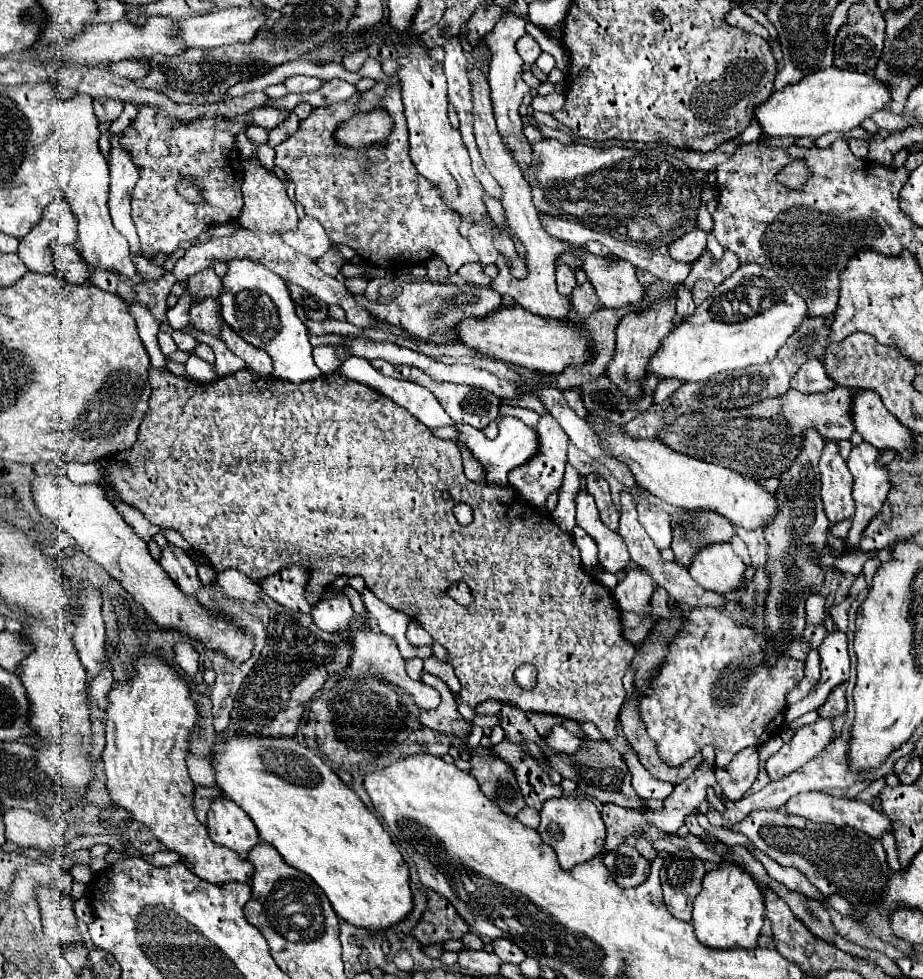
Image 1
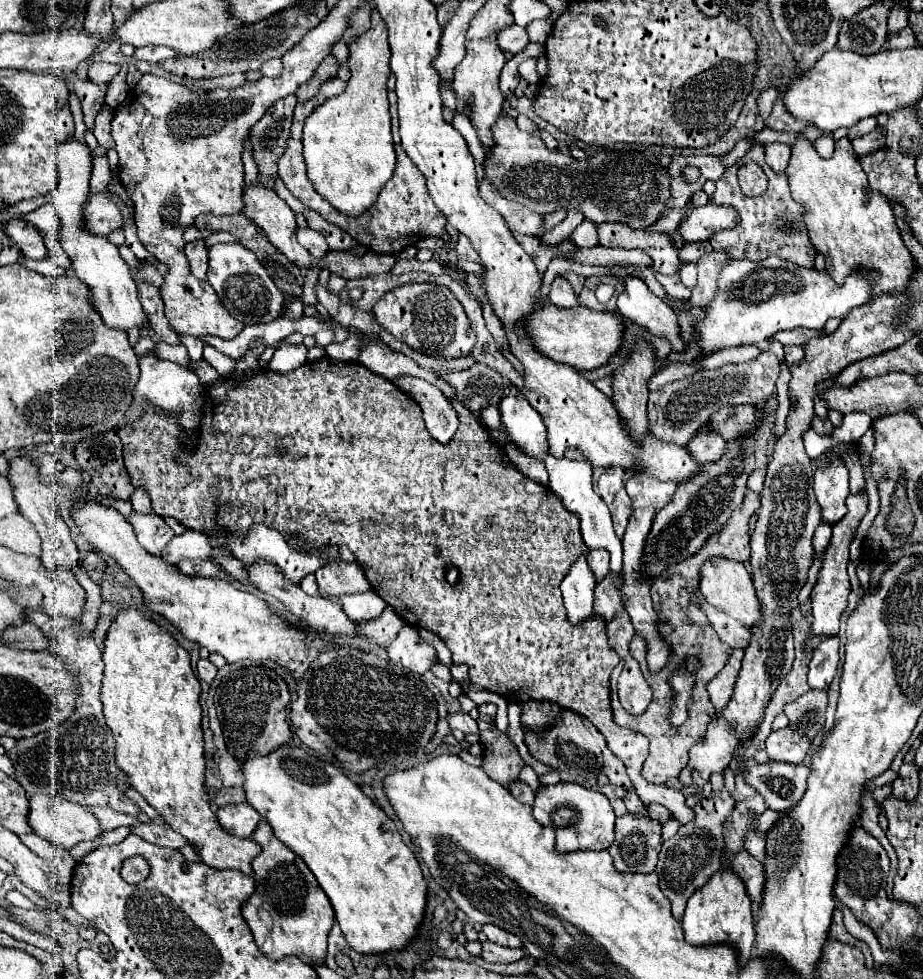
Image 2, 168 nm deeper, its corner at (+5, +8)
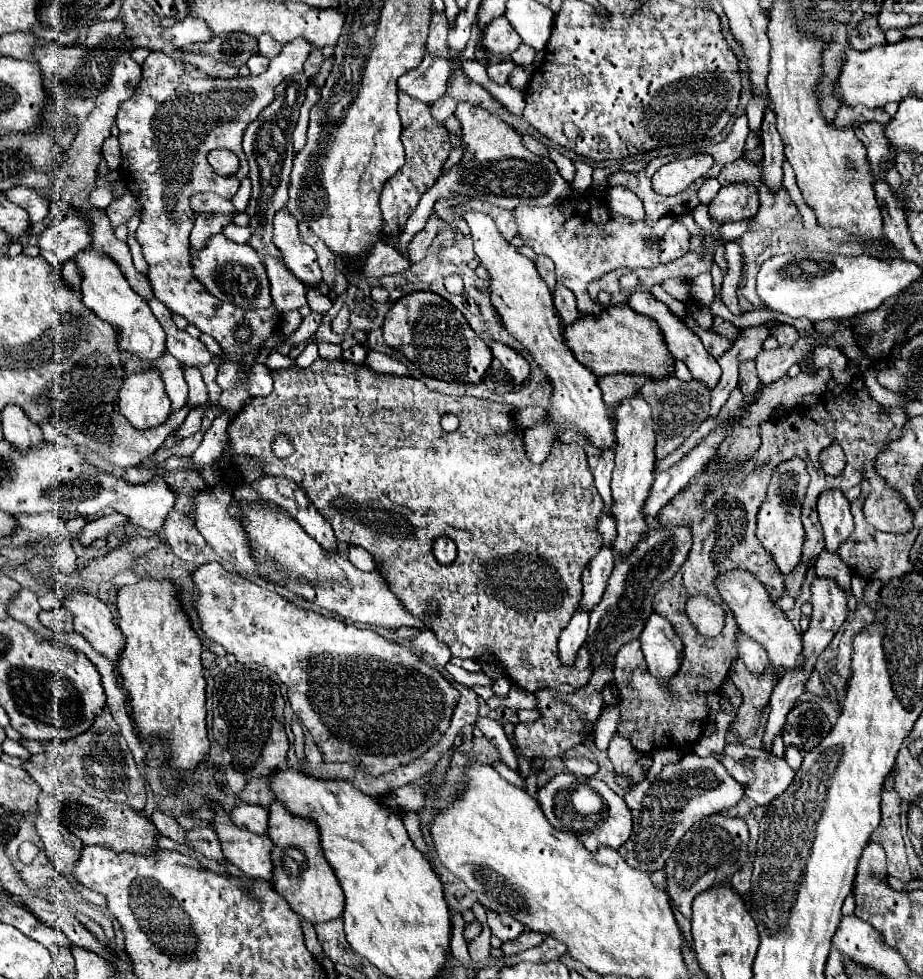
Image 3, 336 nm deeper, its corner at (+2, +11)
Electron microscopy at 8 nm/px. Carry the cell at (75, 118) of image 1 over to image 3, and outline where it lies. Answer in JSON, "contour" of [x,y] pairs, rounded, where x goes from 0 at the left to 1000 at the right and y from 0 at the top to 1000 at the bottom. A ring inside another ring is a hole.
{"contour":[[[90,255],[81,264],[81,270],[88,276],[88,300],[90,311],[101,317],[109,327],[118,329],[129,339],[129,355],[151,362],[157,368],[168,368],[179,360],[179,339],[172,331],[172,327],[166,323],[161,311],[140,292],[138,284],[133,282],[131,274],[127,272],[120,261],[114,261],[105,255]]]}

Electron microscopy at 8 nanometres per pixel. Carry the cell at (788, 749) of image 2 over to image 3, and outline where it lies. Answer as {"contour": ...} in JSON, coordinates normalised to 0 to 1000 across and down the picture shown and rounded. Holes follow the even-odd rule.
{"contour":[[[853,762],[850,764],[850,776],[853,776],[853,780],[857,782],[857,784],[868,784],[868,780],[870,780],[870,764],[868,762]]]}

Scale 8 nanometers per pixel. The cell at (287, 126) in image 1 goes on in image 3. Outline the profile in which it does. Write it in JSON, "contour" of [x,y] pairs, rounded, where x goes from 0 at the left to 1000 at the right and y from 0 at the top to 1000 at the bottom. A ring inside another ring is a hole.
{"contour":[[[328,74],[313,78],[307,86],[298,90],[298,102],[283,114],[283,118],[268,129],[263,137],[263,155],[270,163],[270,182],[274,188],[274,198],[268,210],[270,219],[270,233],[272,233],[272,245],[270,251],[278,259],[296,261],[304,266],[302,253],[296,249],[296,221],[300,215],[311,210],[313,204],[313,178],[317,172],[320,153],[315,147],[315,135],[320,133],[320,127],[324,123],[324,110],[330,102],[330,92],[335,88],[335,82]]]}

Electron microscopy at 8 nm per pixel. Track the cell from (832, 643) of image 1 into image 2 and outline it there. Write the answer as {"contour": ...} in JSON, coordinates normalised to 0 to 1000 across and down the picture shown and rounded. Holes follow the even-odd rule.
{"contour":[[[895,651],[880,667],[875,679],[875,700],[880,704],[897,704],[908,679],[908,651]]]}

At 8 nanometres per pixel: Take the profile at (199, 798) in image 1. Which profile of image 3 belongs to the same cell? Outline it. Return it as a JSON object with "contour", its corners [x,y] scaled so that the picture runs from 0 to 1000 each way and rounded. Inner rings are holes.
{"contour":[[[276,795],[276,797],[272,797],[272,799],[261,807],[261,811],[257,813],[257,817],[263,819],[263,821],[278,821],[278,823],[291,825],[294,819],[298,817],[298,813],[294,813],[287,795]]]}

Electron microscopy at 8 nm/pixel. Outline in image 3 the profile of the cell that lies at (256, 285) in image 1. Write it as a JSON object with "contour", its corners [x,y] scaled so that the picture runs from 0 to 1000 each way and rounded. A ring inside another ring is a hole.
{"contour":[[[233,239],[220,253],[220,257],[207,259],[207,268],[216,288],[237,306],[255,311],[257,315],[263,317],[281,317],[296,313],[287,270],[272,251],[255,249],[246,245],[242,239]]]}

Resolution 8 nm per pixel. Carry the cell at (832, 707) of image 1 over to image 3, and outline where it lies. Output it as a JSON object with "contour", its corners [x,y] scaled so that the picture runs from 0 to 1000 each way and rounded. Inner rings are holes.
{"contour":[[[866,717],[853,729],[853,737],[848,742],[848,758],[850,760],[866,760],[872,762],[870,766],[876,768],[883,764],[900,746],[900,737],[896,729],[889,725],[885,717]]]}

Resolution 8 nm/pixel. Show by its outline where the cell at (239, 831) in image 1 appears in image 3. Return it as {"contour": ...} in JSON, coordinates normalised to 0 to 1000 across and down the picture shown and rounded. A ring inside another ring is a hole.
{"contour":[[[259,821],[250,829],[252,842],[257,842],[263,848],[276,850],[276,852],[289,850],[289,836],[291,836],[291,829],[287,825],[272,823],[272,821]]]}

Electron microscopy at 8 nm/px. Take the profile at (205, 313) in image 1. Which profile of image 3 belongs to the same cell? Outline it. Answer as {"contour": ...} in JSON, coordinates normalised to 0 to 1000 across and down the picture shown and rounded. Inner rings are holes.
{"contour":[[[320,39],[294,61],[289,74],[255,80],[231,80],[207,65],[187,61],[181,55],[164,53],[155,63],[155,76],[146,96],[129,108],[125,121],[131,145],[129,178],[133,188],[153,206],[153,231],[148,233],[146,243],[155,251],[155,261],[161,270],[159,282],[166,300],[185,319],[205,327],[205,331],[213,333],[220,341],[231,343],[248,368],[261,368],[263,362],[281,358],[283,349],[298,339],[302,323],[298,315],[263,317],[244,311],[213,286],[205,264],[205,239],[209,235],[207,200],[216,196],[233,196],[250,204],[257,198],[261,182],[270,176],[261,151],[265,131],[289,106],[294,106],[298,88],[311,78],[328,74],[328,65],[337,51],[339,45],[333,39]],[[235,151],[250,153],[259,161],[259,174],[252,180],[239,180],[226,170],[224,157]],[[263,331],[272,337],[268,349],[257,347],[257,337]]]}

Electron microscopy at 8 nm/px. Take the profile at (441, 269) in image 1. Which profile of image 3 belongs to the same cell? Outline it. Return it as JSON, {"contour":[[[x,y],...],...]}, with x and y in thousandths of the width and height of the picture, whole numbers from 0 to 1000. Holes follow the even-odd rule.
{"contour":[[[411,245],[398,255],[398,270],[400,276],[395,276],[395,282],[417,282],[428,278],[439,278],[445,272],[445,266],[432,259],[426,251]]]}

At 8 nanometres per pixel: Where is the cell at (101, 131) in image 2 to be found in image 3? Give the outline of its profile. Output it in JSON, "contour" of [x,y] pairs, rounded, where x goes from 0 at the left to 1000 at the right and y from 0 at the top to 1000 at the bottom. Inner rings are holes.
{"contour":[[[116,141],[112,145],[112,159],[116,163],[118,172],[127,172],[131,165],[131,151],[129,151],[129,143],[127,141]]]}

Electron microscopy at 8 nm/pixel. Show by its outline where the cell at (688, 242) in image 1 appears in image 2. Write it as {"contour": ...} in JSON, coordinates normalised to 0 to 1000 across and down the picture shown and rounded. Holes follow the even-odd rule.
{"contour":[[[767,205],[763,211],[754,211],[748,222],[737,228],[737,238],[741,246],[750,248],[765,246],[771,238],[784,232],[797,232],[797,216],[793,216],[793,211],[780,211]]]}

